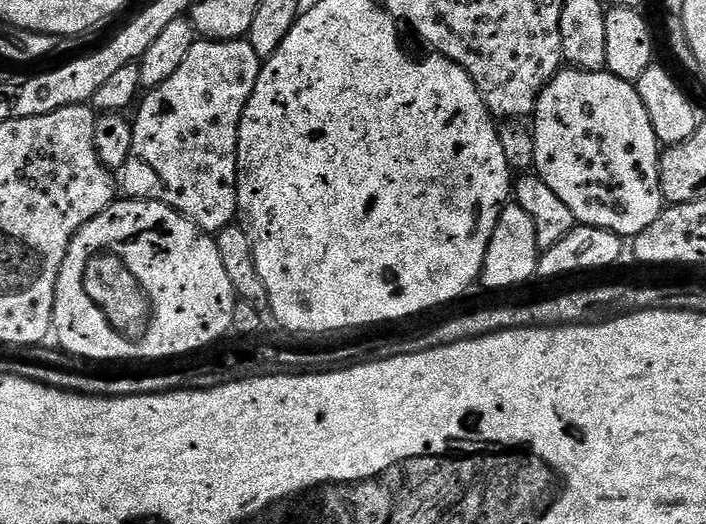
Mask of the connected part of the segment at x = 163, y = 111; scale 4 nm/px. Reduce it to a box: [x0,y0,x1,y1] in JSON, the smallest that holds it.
[122,38,262,234]

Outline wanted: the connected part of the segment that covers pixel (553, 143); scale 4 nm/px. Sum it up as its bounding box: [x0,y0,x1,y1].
[530,66,665,238]

